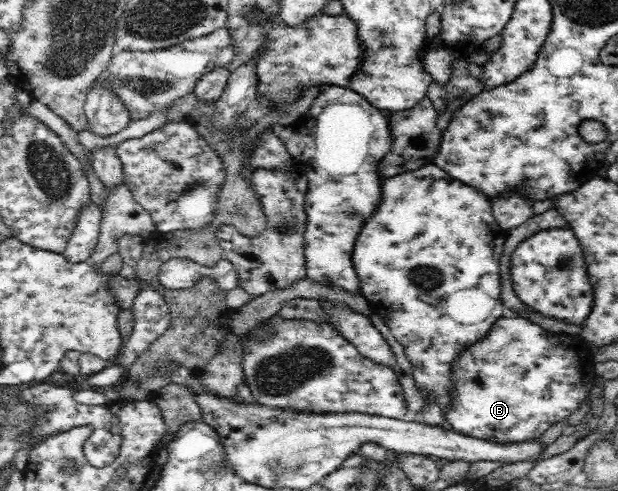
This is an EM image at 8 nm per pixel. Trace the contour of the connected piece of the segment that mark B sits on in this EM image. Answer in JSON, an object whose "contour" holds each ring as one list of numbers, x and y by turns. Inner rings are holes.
{"contour":[[499,318,493,328,487,332,487,336,473,344,467,346,467,350,462,350,457,356,457,360,453,362,453,380,456,380,455,390,451,392,451,399,448,400,448,407,444,407,445,421,448,427,460,432,461,434,471,436,473,438,481,438,485,440,497,442,523,442,538,440,538,438,557,422,563,422,563,418,571,416,589,395,589,391,593,388,596,381,596,371,593,352,589,343,581,336,567,336,567,334,551,334,547,330,543,330,541,326,525,320,525,318]]}

